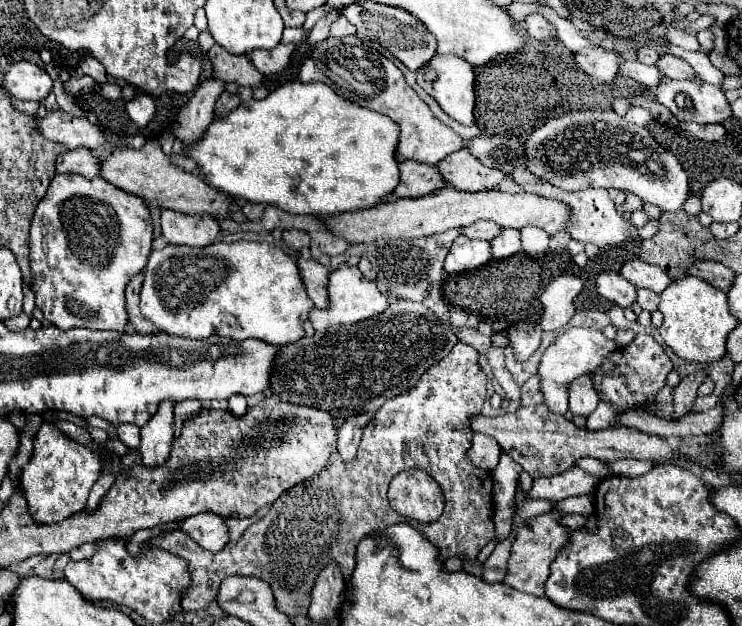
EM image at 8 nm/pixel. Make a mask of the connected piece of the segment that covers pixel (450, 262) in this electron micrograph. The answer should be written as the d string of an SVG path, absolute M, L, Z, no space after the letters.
M460 235L446 255L444 271L448 277L456 277L466 271L482 269L492 259L494 259L492 247L488 241L472 241L472 239L466 239L464 235Z

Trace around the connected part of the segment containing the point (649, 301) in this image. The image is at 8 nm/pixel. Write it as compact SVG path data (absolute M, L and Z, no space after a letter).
M638 289L638 297L636 297L636 301L640 303L640 307L644 309L644 311L656 311L658 309L658 305L660 305L660 295L658 293L654 293L654 291L646 291L646 289Z

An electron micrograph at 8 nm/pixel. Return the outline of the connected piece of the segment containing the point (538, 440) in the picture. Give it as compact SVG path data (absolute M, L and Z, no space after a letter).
M546 405L542 407L520 407L516 413L504 413L500 417L474 415L470 419L470 431L484 433L494 437L500 447L532 477L552 477L570 467L574 467L576 459L594 457L600 461L616 461L616 459L676 459L676 449L654 435L646 435L638 429L630 427L612 427L590 431L586 427L576 427L572 421L562 415L550 411Z

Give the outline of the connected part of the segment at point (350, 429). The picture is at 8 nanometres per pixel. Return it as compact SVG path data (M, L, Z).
M356 415L356 417L344 419L344 423L340 425L340 429L338 429L338 453L342 455L342 461L346 465L354 461L362 429L370 419L372 419L370 415Z

